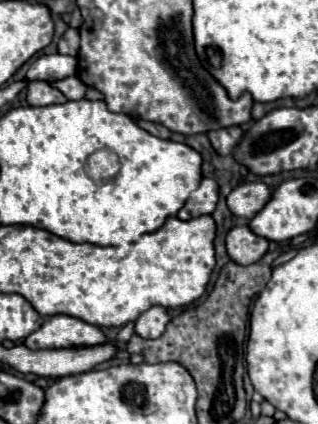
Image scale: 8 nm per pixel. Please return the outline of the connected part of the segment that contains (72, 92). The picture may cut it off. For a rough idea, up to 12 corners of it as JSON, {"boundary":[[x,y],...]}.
{"boundary":[[75,74],[51,82],[67,100],[85,98],[85,82]]}

